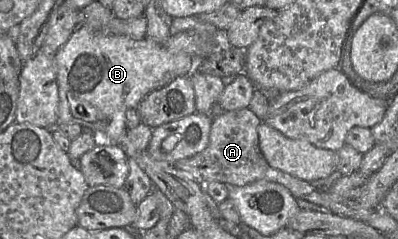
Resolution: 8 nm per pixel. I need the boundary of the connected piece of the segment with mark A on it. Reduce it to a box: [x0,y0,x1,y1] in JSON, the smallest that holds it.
[173,109,377,223]

